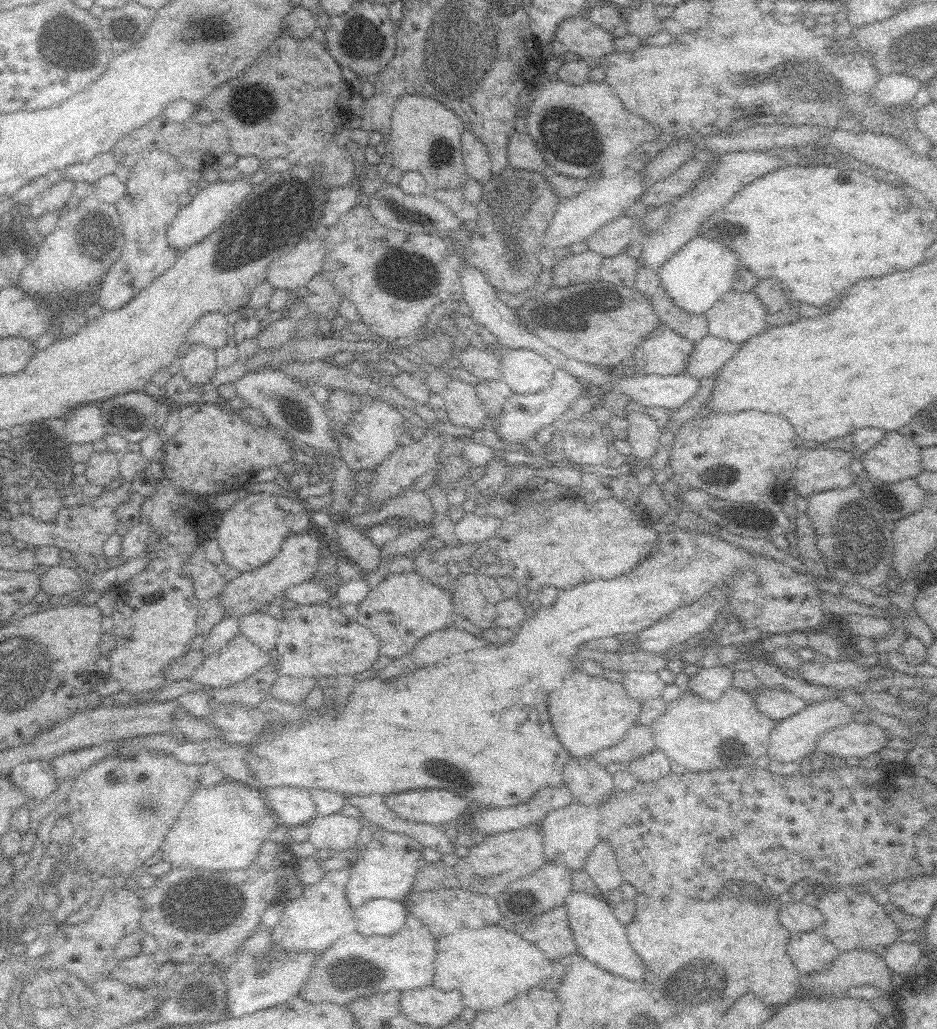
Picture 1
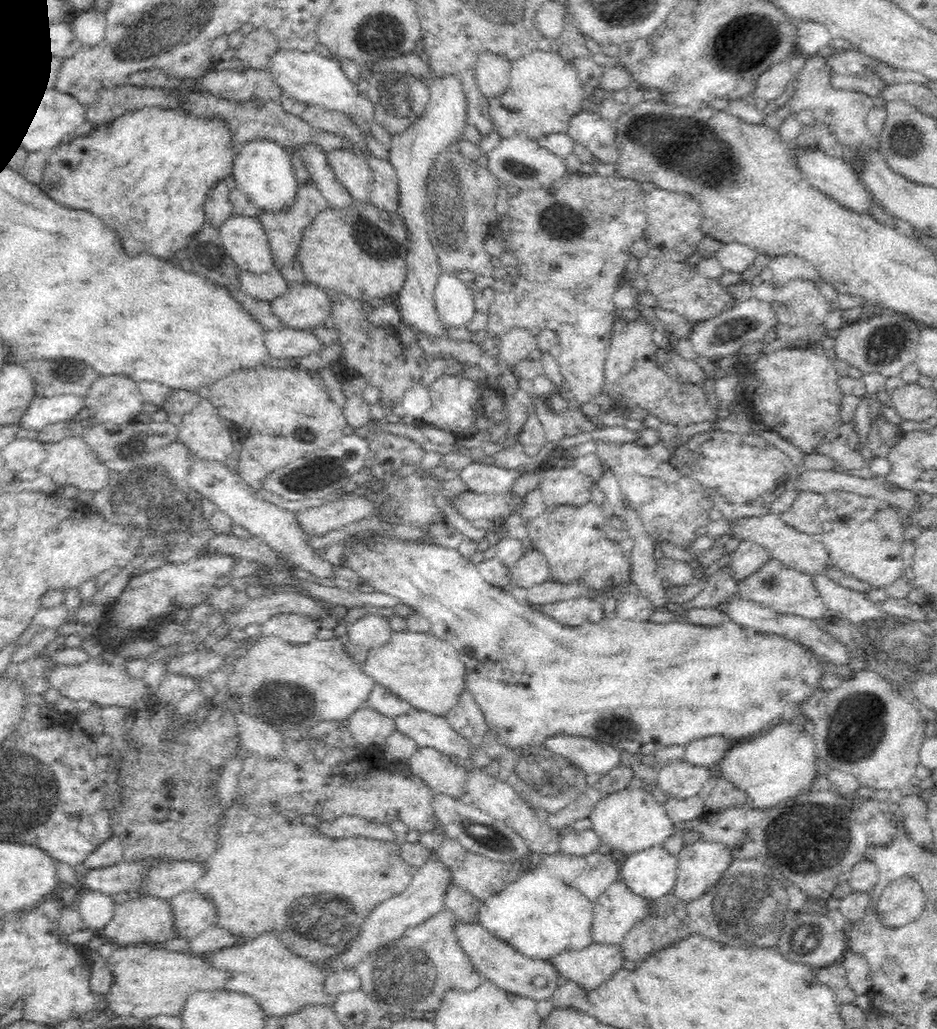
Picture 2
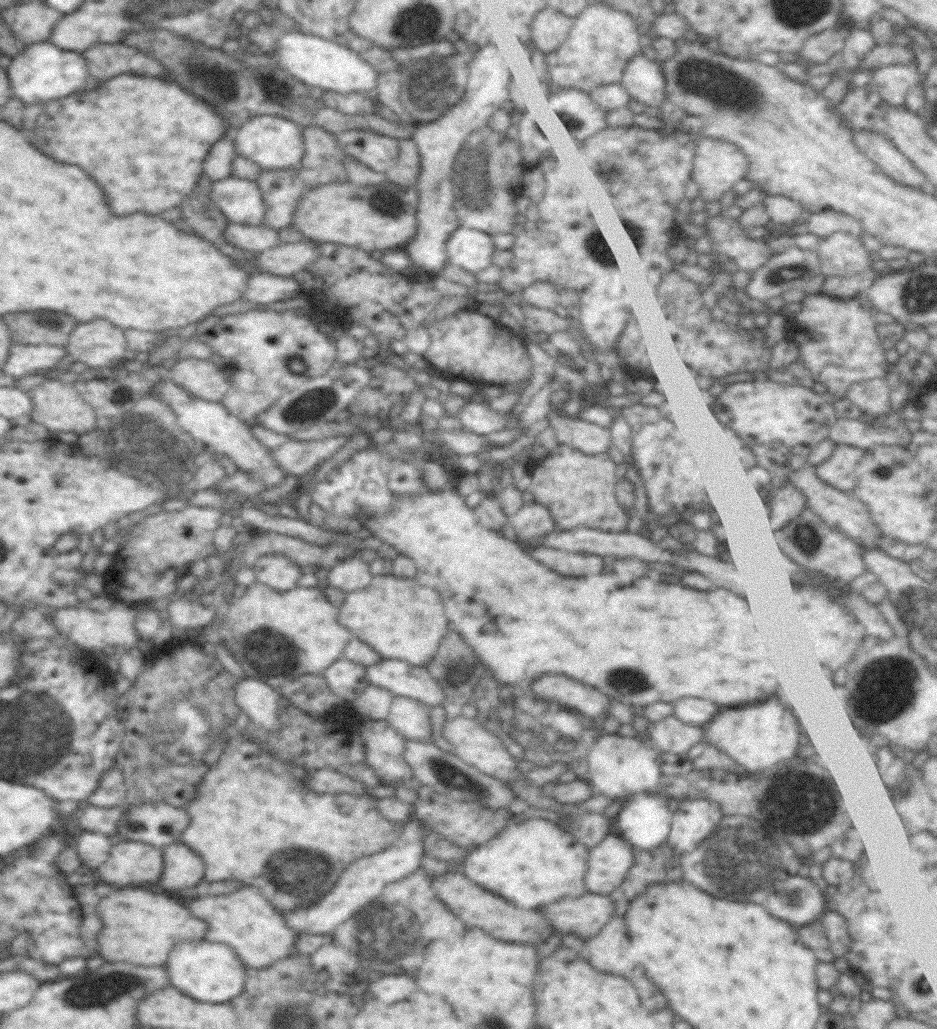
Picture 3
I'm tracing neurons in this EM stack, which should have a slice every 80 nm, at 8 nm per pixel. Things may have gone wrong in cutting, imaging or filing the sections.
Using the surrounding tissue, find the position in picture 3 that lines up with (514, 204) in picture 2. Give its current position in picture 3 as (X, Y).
(547, 165)

